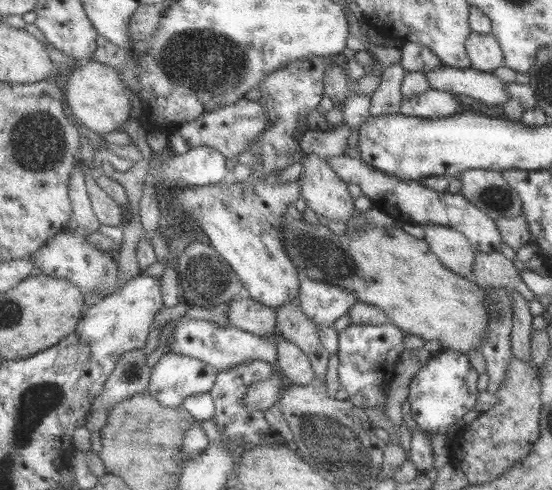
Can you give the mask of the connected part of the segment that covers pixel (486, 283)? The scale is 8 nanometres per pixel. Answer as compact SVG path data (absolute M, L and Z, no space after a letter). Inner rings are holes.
M500 250L488 254L475 251L471 271L474 276L473 282L480 289L514 288L527 302L536 298L526 288L526 284L522 283L519 271L514 268L512 261L505 258Z

